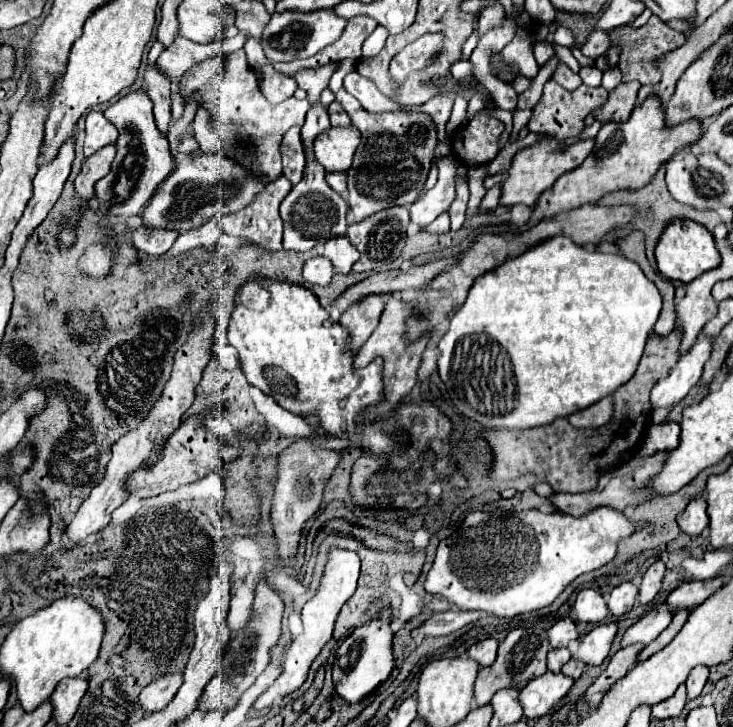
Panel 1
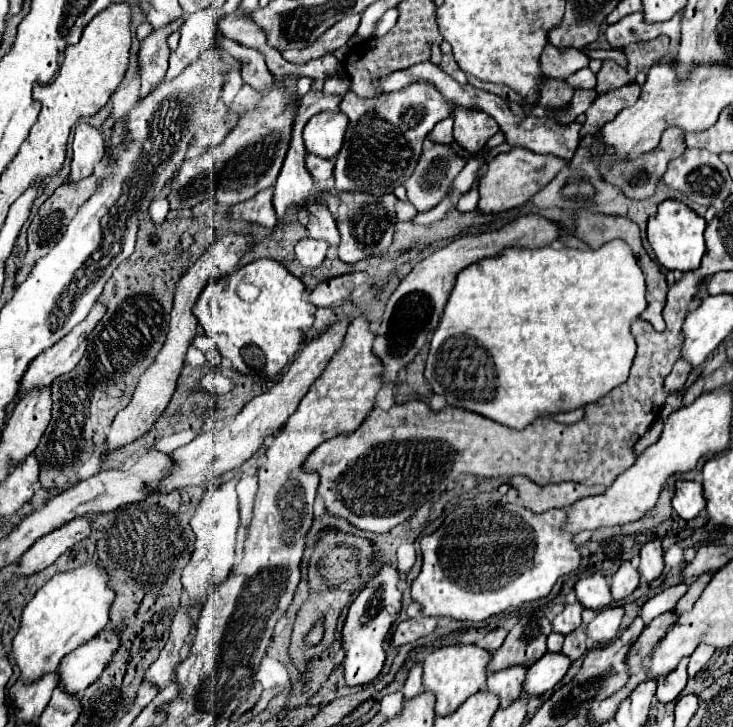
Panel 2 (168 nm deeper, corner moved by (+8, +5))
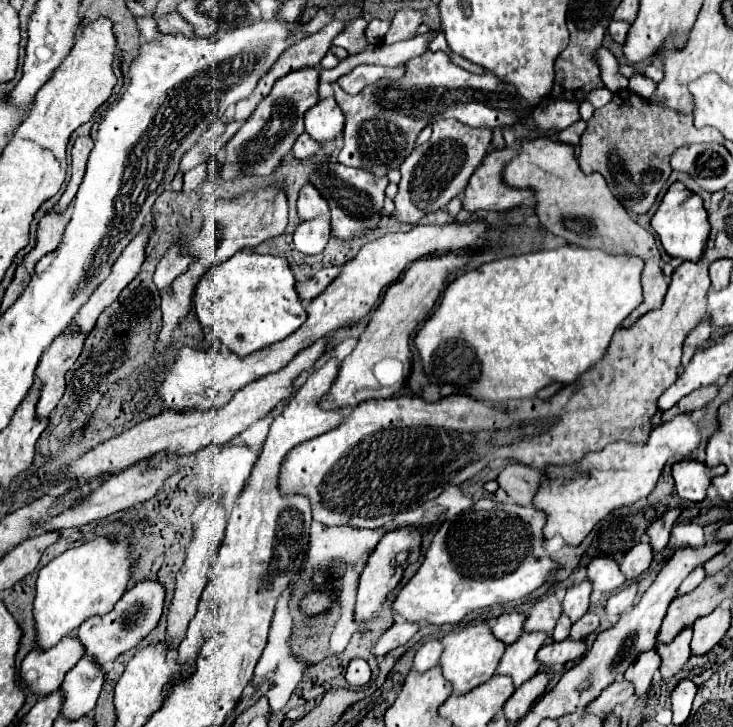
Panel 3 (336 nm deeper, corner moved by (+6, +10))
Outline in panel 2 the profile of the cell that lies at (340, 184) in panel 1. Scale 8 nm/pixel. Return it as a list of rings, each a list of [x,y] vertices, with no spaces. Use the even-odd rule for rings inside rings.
[[[306,155],[306,169],[312,175],[314,181],[318,183],[326,183],[332,177],[332,169],[334,169],[334,159],[322,159],[318,155]]]

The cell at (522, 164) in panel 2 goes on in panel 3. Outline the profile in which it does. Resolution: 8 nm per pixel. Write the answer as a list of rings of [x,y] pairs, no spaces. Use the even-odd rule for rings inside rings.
[[[514,148],[494,150],[484,158],[480,168],[472,174],[466,190],[464,190],[464,210],[476,212],[504,212],[518,206],[524,200],[534,198],[532,188],[514,188],[508,186],[502,178],[504,166],[520,154]]]

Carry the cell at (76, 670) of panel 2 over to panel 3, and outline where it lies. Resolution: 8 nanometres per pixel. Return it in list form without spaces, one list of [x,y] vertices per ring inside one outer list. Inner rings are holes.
[[[144,580],[134,584],[112,608],[112,612],[104,616],[92,616],[78,628],[78,640],[86,648],[86,656],[92,656],[96,664],[106,664],[114,662],[120,654],[132,650],[138,646],[138,642],[150,634],[150,630],[158,624],[162,616],[162,606],[164,606],[164,586],[160,582]]]

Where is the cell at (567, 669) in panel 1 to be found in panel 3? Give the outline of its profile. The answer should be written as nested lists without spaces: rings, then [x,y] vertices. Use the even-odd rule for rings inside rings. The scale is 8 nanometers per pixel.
[[[588,612],[584,618],[580,618],[578,622],[574,622],[574,624],[572,624],[570,638],[572,638],[572,640],[580,640],[580,642],[584,642],[584,640],[586,640],[586,636],[588,636],[588,634],[592,634],[596,628],[598,628],[598,616]]]

